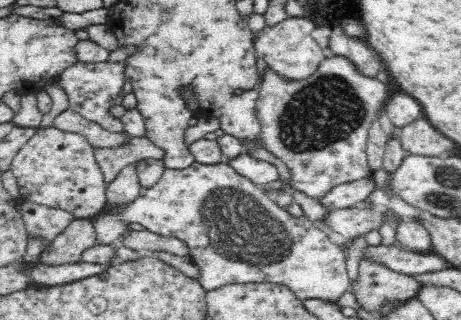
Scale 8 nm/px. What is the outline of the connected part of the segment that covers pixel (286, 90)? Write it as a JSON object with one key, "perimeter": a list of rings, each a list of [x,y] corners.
{"perimeter":[[[346,57],[325,58],[321,61],[319,69],[307,77],[307,79],[301,79],[301,81],[286,81],[278,73],[275,73],[272,69],[268,68],[265,71],[265,75],[261,77],[261,83],[259,83],[258,89],[255,92],[258,94],[257,99],[257,114],[258,119],[261,121],[262,139],[265,143],[266,150],[272,155],[275,155],[278,159],[283,160],[287,167],[293,174],[293,188],[295,191],[301,191],[307,194],[309,197],[317,199],[319,196],[331,191],[333,187],[337,187],[343,183],[351,183],[353,181],[359,181],[359,179],[365,179],[373,174],[371,172],[368,159],[367,159],[367,145],[369,131],[375,123],[375,119],[378,119],[378,113],[382,110],[384,104],[389,97],[389,91],[387,91],[387,85],[383,85],[381,81],[378,81],[375,77],[365,77],[354,68],[354,65]]]}

